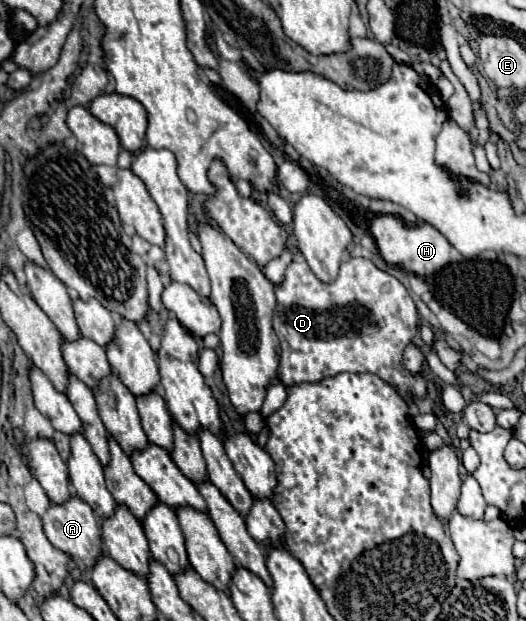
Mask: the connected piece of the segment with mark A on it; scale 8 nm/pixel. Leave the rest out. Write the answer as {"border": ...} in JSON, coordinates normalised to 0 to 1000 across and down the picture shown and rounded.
{"border":[[[141,799],[125,812],[95,812],[87,828],[80,831],[80,841],[84,841],[84,857],[87,857],[91,870],[99,873],[99,879],[106,879],[110,886],[118,886],[129,895],[152,899],[163,908],[163,915],[175,915],[183,908],[183,902],[198,892],[190,841],[183,841],[175,818],[160,805]]]}

